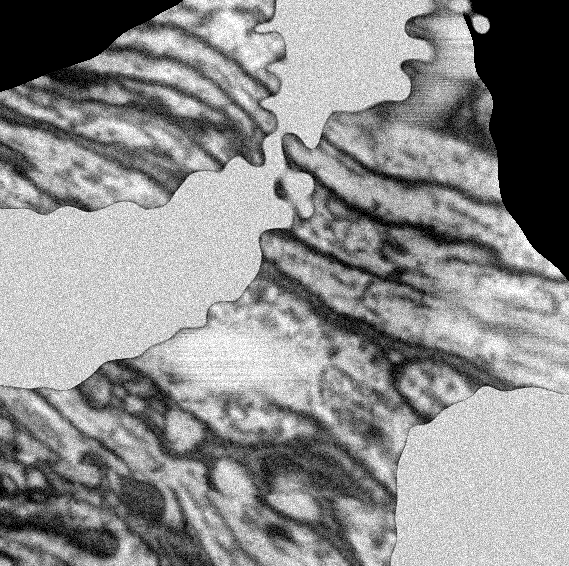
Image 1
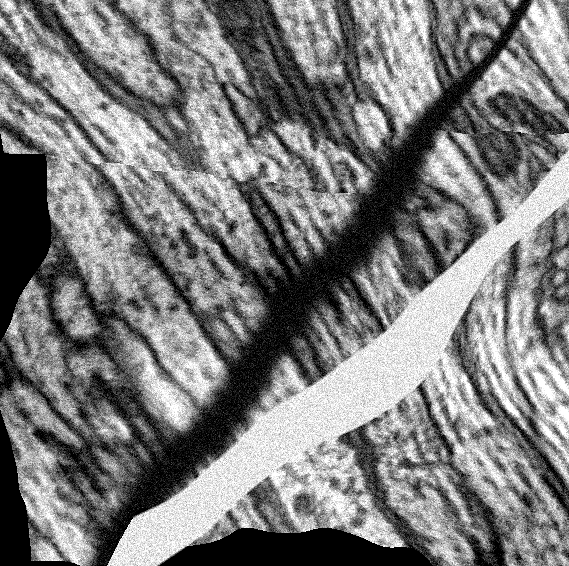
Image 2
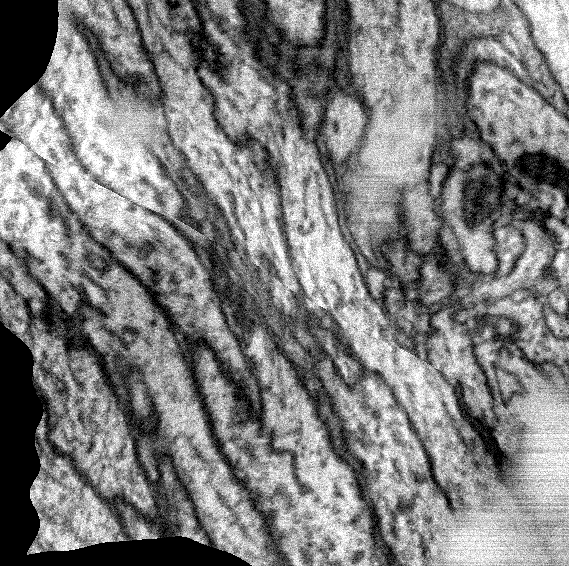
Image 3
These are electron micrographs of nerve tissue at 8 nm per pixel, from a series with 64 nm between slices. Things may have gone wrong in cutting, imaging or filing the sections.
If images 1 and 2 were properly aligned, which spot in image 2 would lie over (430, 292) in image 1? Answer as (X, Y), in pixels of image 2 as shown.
(173, 192)

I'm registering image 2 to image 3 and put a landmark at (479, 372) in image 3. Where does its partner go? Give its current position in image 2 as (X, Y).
(513, 372)

